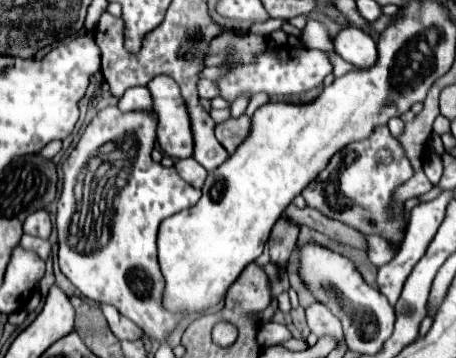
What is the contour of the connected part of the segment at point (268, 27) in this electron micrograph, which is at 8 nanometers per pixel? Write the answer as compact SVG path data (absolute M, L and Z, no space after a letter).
M269 19L269 21L261 23L261 25L255 25L251 31L257 33L257 35L269 35L269 33L273 33L277 29L283 29L283 25L285 25L285 21L281 21L281 19Z

